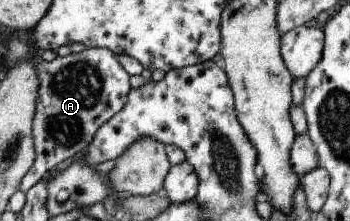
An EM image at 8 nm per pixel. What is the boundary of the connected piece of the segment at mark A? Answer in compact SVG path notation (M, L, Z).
M85 47L77 53L56 56L49 62L36 55L31 61L38 76L38 96L31 128L35 158L19 184L19 190L24 193L51 172L58 162L86 149L96 130L122 110L131 89L128 86L130 76L107 48Z

